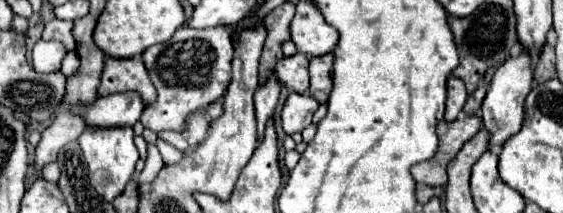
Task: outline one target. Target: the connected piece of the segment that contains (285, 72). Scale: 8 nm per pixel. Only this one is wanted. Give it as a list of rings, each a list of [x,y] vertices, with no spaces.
[[[305,54],[285,56],[277,62],[275,74],[283,86],[291,92],[305,94],[309,90],[309,58]]]

